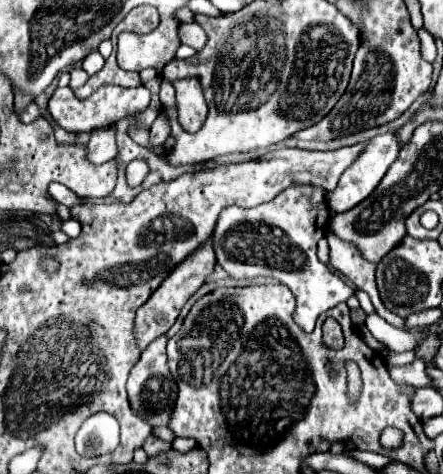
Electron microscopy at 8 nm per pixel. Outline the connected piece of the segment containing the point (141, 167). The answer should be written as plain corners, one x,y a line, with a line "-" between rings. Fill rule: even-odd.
131,161
129,163
129,167
127,167
127,183
131,187
141,185
145,175
147,175
147,163
145,161

